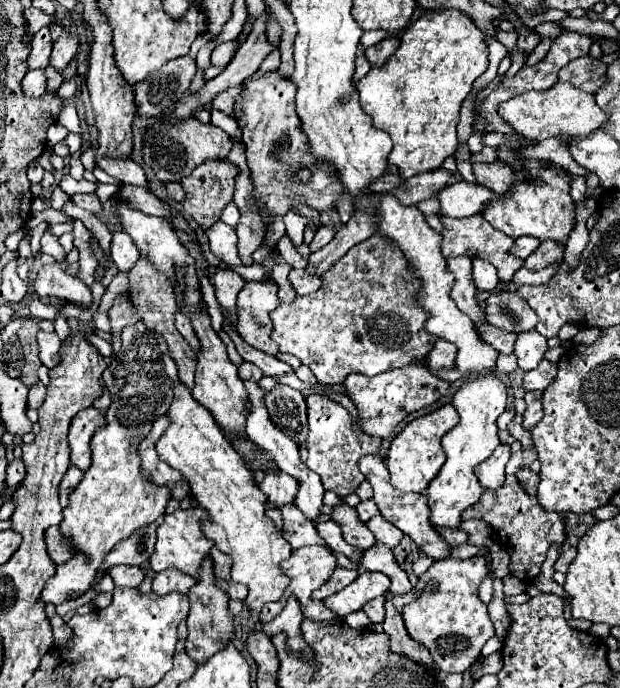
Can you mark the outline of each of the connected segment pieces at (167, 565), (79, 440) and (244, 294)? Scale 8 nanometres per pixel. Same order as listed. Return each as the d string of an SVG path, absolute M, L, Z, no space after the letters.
M189 507L189 509L177 509L175 513L169 513L163 517L161 525L157 527L157 543L155 551L149 559L149 565L155 573L161 573L165 569L179 569L181 573L187 573L191 577L197 577L197 569L203 561L203 557L213 547L213 541L205 537L205 533L199 527L199 519L205 517L205 509L201 507Z
M87 407L81 413L77 413L71 421L71 431L69 431L69 447L71 447L71 463L87 471L91 465L91 439L93 433L101 427L105 427L105 413L95 407Z
M277 251L273 255L269 255L261 267L265 269L265 281L247 281L245 287L239 291L237 295L237 317L239 317L239 323L237 323L237 333L255 349L261 349L269 355L277 355L279 349L277 345L273 343L271 339L271 319L269 319L269 313L273 309L277 309L279 305L279 299L277 299L277 283L273 281L273 267L277 263Z

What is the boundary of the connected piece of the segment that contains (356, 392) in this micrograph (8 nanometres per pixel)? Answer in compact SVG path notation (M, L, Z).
M411 363L411 365L401 367L401 369L381 373L377 377L351 373L343 381L343 385L345 385L349 397L353 399L353 403L359 409L363 431L367 435L375 435L375 437L389 437L393 433L393 429L409 413L419 411L421 407L427 407L427 405L435 403L449 387L447 381L441 381L439 377L431 375L429 369L425 369L425 365L419 365L419 363Z

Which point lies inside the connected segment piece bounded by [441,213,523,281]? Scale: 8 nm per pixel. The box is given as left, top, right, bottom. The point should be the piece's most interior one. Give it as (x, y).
(473, 237)

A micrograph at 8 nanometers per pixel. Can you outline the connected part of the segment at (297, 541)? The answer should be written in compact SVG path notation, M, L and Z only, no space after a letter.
M281 505L283 513L283 537L289 541L291 549L299 549L305 545L325 545L313 525L307 525L307 517L297 509L297 505Z

